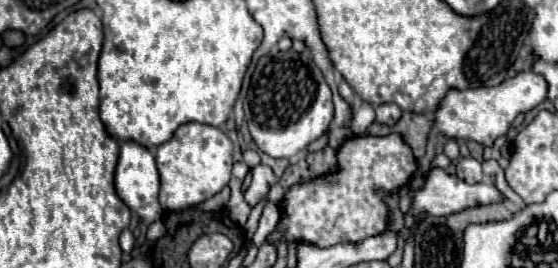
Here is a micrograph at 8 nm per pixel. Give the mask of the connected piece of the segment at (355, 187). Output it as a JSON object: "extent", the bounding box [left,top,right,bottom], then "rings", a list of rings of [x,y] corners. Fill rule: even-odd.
{"extent":[267,135,417,247],"rings":[[[353,135],[341,143],[337,151],[337,169],[333,173],[325,173],[307,183],[297,183],[289,187],[285,199],[277,205],[281,211],[277,229],[273,229],[267,237],[275,245],[283,239],[285,243],[311,243],[315,247],[331,247],[337,243],[359,243],[365,237],[381,235],[389,229],[389,207],[385,203],[385,195],[407,185],[415,171],[417,159],[413,157],[413,151],[403,135]]]}

